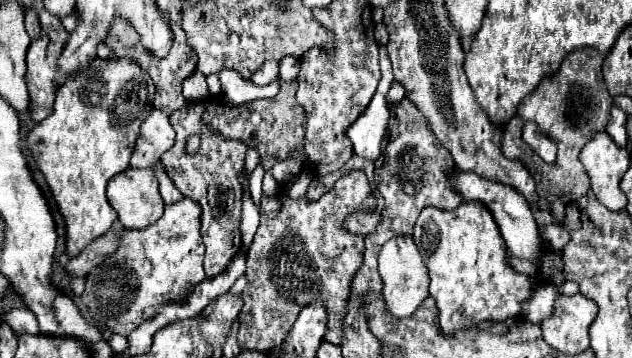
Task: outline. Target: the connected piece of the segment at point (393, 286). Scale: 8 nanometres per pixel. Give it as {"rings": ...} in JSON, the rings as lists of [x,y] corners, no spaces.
{"rings":[[[401,235],[395,239],[389,239],[381,253],[379,253],[379,275],[383,279],[383,297],[393,313],[393,317],[409,317],[415,313],[415,309],[421,305],[425,297],[429,297],[429,275],[427,267],[423,263],[423,257],[415,245],[415,241],[409,235]]]}

